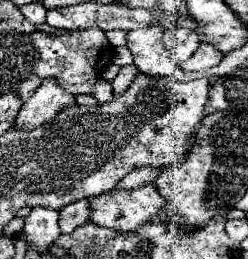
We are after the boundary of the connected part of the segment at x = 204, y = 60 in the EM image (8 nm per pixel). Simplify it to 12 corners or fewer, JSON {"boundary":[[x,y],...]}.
{"boundary":[[207,41],[183,63],[185,71],[219,65],[223,53]]}

